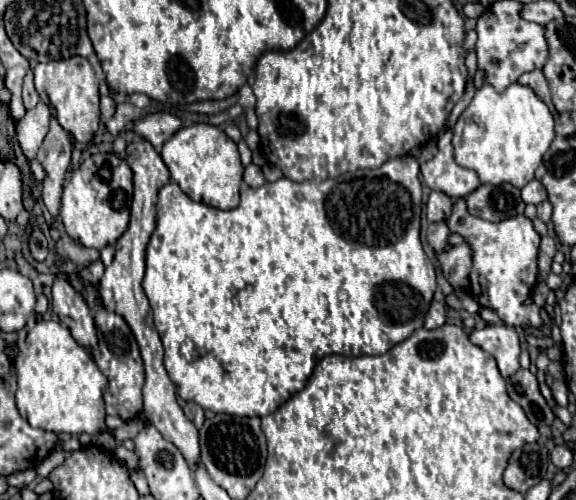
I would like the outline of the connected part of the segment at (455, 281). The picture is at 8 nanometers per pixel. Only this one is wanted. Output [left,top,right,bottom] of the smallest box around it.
[438,242,472,290]

